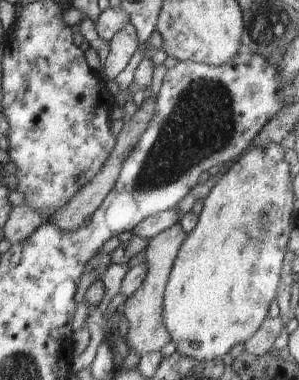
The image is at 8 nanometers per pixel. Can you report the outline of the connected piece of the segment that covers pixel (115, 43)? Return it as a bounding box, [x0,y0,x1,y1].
[98,22,139,82]

